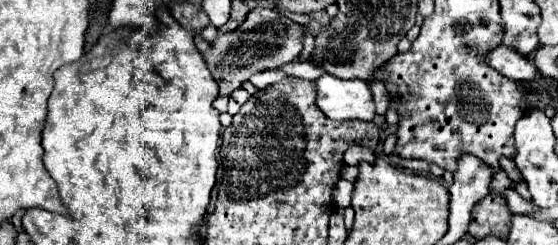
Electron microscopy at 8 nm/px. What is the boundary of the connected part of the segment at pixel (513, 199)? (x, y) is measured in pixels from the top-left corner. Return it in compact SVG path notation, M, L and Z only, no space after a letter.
M507 189L507 191L505 191L505 199L507 199L507 203L509 203L509 211L515 213L515 215L527 215L529 211L537 209L531 201L525 201L521 195L517 195L515 189Z

